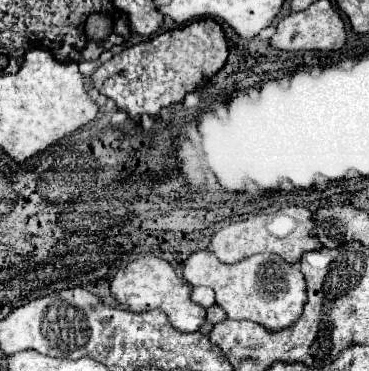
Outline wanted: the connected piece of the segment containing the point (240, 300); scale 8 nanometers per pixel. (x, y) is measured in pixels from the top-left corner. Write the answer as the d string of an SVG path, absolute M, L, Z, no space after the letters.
M209 250L195 252L187 258L183 278L191 286L211 286L221 306L231 320L253 320L269 332L279 332L293 326L305 306L305 278L299 266L289 266L283 274L283 258L277 254L255 254L237 264L223 264Z

